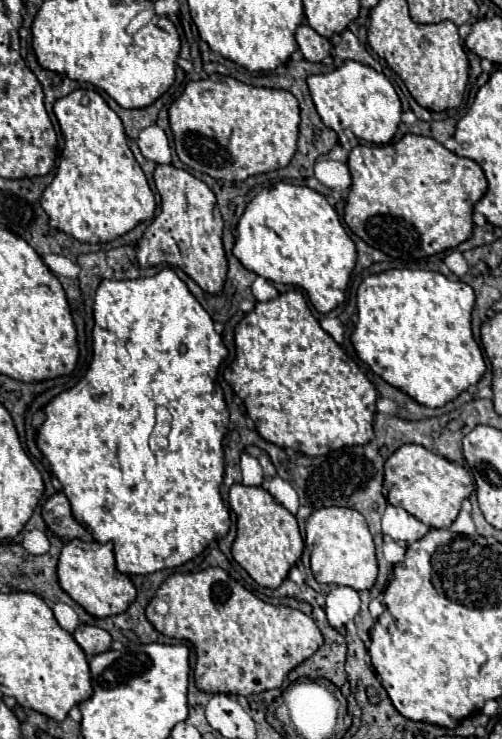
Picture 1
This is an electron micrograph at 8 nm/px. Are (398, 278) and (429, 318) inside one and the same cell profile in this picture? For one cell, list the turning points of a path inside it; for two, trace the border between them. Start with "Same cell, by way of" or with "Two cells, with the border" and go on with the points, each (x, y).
Same cell, by way of (424, 301), (425, 318)

